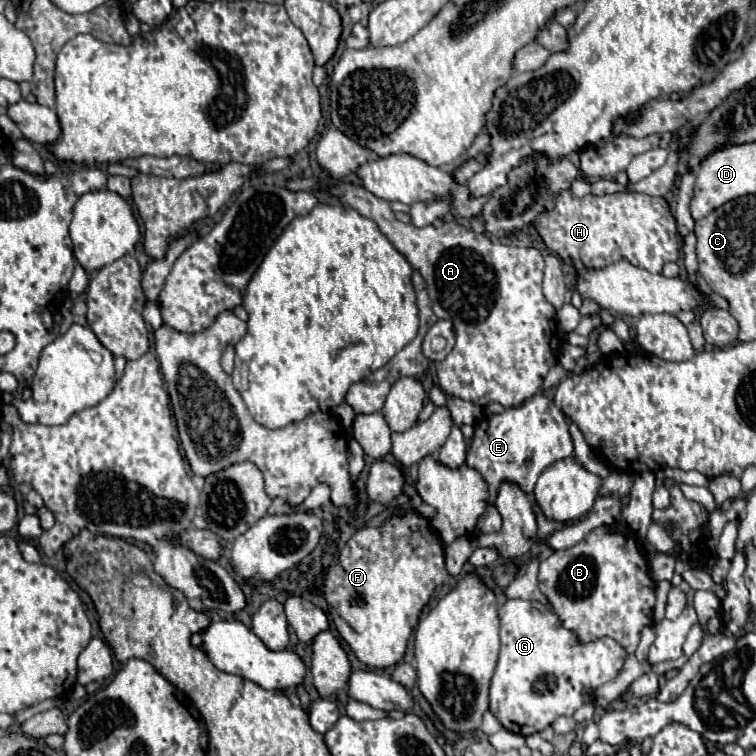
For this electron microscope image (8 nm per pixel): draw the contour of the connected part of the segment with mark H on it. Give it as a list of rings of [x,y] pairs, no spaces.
[[[563,190],[557,196],[557,208],[537,218],[537,230],[547,248],[563,260],[579,258],[587,268],[605,268],[617,260],[627,260],[649,272],[661,272],[667,262],[679,258],[677,224],[669,210],[667,200],[661,196],[617,192],[575,198],[569,190]]]

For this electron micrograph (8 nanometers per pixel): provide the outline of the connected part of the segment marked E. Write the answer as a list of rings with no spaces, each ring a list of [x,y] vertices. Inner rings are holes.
[[[535,394],[521,406],[505,408],[501,414],[487,416],[483,424],[477,424],[471,448],[467,452],[467,464],[485,478],[489,486],[487,502],[493,504],[497,498],[497,486],[503,480],[517,482],[525,494],[531,494],[537,474],[541,474],[549,462],[569,458],[569,454],[573,454],[573,442],[563,412],[557,410],[547,396]]]

